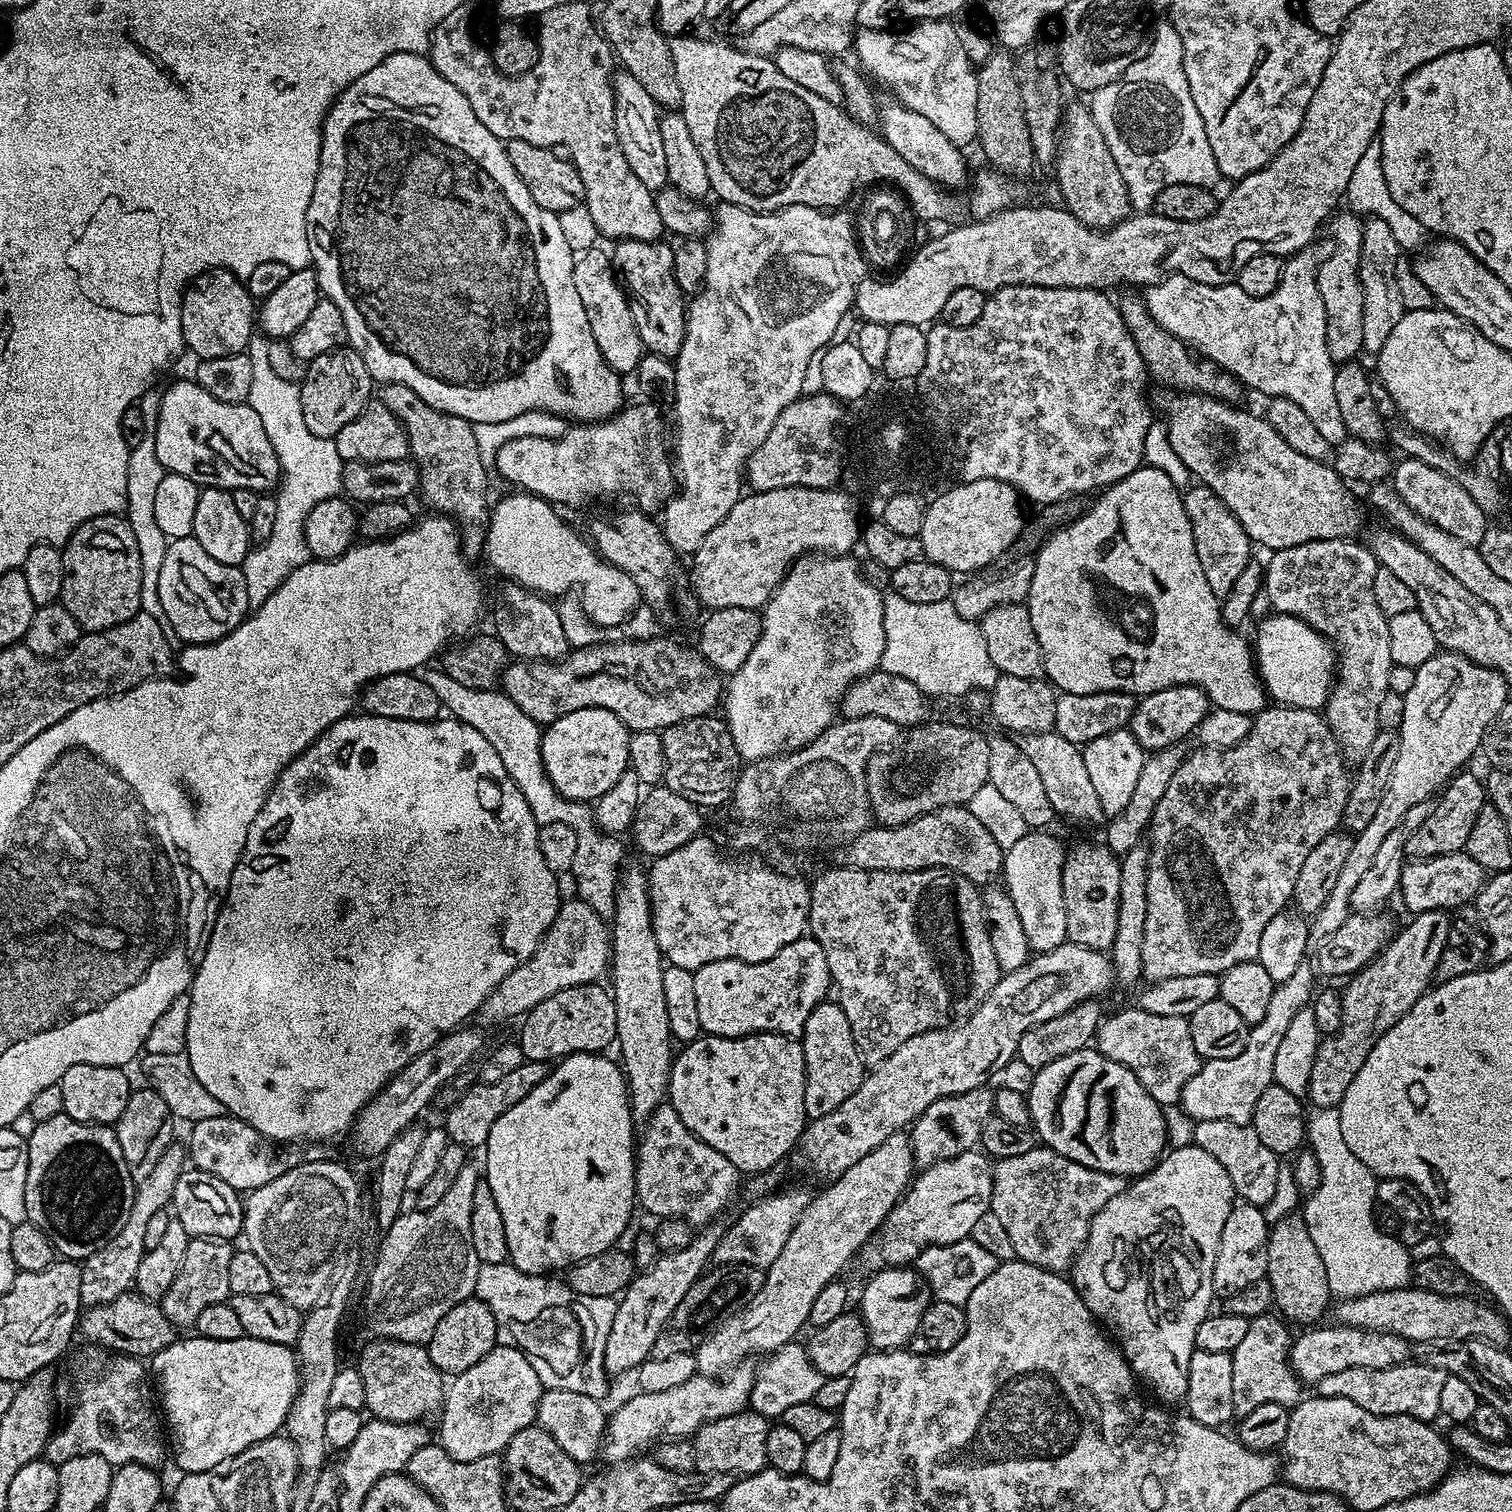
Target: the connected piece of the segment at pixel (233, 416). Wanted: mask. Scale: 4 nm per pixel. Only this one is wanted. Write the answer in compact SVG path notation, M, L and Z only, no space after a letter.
M192 378L163 389L154 450L158 450L158 462L162 462L165 473L180 474L206 488L249 488L264 494L280 483L278 454L262 430L262 418L247 403L218 402Z

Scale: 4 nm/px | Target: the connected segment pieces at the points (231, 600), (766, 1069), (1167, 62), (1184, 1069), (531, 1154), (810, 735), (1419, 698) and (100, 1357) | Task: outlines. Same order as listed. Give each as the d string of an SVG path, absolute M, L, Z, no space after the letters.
M191 535L169 543L162 570L158 573L158 598L162 602L167 627L188 644L221 640L250 612L243 567L210 558Z
M759 1032L749 1036L739 1036L738 1038L722 1038L721 1036L701 1035L700 1039L694 1040L683 1045L684 1048L675 1053L672 1061L672 1073L668 1079L668 1095L672 1108L678 1110L678 1118L686 1122L686 1126L697 1136L706 1142L706 1146L714 1146L718 1154L730 1158L734 1166L741 1174L759 1174L775 1169L776 1163L787 1154L788 1151L795 1149L800 1142L800 1136L806 1127L806 1117L804 1114L804 1103L806 1102L806 1062L804 1061L804 1045L799 1039L791 1036L783 1036L777 1032Z
M1161 19L1157 24L1154 42L1150 46L1150 54L1146 54L1146 58L1134 62L1114 82L1091 93L1090 107L1094 114L1094 122L1098 122L1098 130L1102 130L1102 138L1106 138L1106 146L1110 146L1110 154L1114 154L1114 162L1118 162L1118 174L1122 174L1122 182L1126 182L1126 190L1133 209L1151 209L1155 205L1157 194L1166 186L1185 184L1186 186L1212 188L1216 186L1216 183L1221 183L1222 177L1218 170L1218 162L1214 162L1214 150L1210 150L1210 142L1206 138L1206 126L1202 126L1202 114L1198 114L1198 106L1194 106L1194 98L1190 98L1190 82L1186 82L1186 70L1182 66L1182 38L1178 38L1178 30L1174 30L1171 19Z
M1138 1006L1124 1008L1112 1017L1101 1019L1099 1028L1096 1029L1094 1047L1097 1052L1114 1062L1124 1064L1142 1082L1142 1086L1161 1106L1175 1105L1179 1101L1182 1090L1190 1078L1198 1074L1201 1066L1198 1050L1194 1050L1194 1038L1190 1038L1190 1026L1185 1017L1170 1018L1166 1014L1150 1014Z
M590 1052L565 1056L518 1106L510 1106L494 1122L490 1138L483 1146L482 1172L506 1226L508 1260L531 1276L552 1274L555 1268L567 1270L586 1258L609 1251L615 1245L612 1243L627 1230L632 1207L637 1207L634 1125L628 1082L621 1065L606 1057Z
M805 554L798 560L792 561L791 568L784 574L784 580L772 591L772 596L762 609L760 617L760 637L750 650L750 656L742 666L731 673L726 684L726 691L722 697L722 716L728 725L728 733L732 735L734 746L738 750L741 761L768 760L772 756L787 753L789 750L803 748L811 740L816 740L830 725L838 719L838 705L840 697L854 681L877 671L880 668L880 659L886 646L886 626L884 625L884 598L881 593L866 582L864 573L859 563L852 561L848 554Z
M1437 651L1416 669L1414 686L1410 686L1403 696L1404 709L1398 729L1396 757L1386 782L1386 794L1382 794L1382 802L1378 802L1378 810L1366 830L1355 833L1346 866L1342 866L1342 874L1338 874L1338 882L1334 890L1330 890L1330 898L1326 898L1324 905L1311 917L1309 941L1326 939L1348 920L1352 912L1354 886L1358 886L1362 874L1366 874L1386 834L1402 822L1410 806L1431 801L1467 765L1464 763L1475 752L1477 755L1481 751L1484 730L1490 722L1494 722L1498 710L1509 703L1508 689L1510 684L1502 673L1486 665L1475 664L1456 652Z
M92 1350L88 1363L80 1370L76 1401L68 1412L68 1421L53 1431L44 1448L43 1455L51 1464L58 1466L82 1454L98 1454L113 1466L141 1464L147 1468L161 1467L166 1440L160 1437L162 1424L158 1419L158 1396L149 1373L146 1368L144 1373L140 1364L143 1363L134 1356Z

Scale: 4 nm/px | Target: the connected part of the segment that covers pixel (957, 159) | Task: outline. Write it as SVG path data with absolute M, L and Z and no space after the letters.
M895 98L887 99L881 99L878 104L878 128L886 143L894 146L894 150L898 150L898 154L902 154L902 158L914 166L914 170L926 174L926 178L936 181L945 189L953 190L952 188L960 188L963 184L965 187L970 180L970 171L968 172L968 164L960 153L963 151L957 144L950 142L950 138L946 138L946 134L942 134L942 130L938 130L930 118L922 118L922 114L910 110Z

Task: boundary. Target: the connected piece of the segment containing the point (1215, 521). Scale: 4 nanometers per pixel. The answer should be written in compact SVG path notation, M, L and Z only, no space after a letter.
M1193 483L1183 493L1186 506L1186 518L1190 518L1190 526L1194 530L1194 550L1198 550L1198 562L1202 562L1202 574L1206 574L1206 583L1214 590L1217 598L1230 594L1230 586L1246 570L1248 561L1253 559L1254 545L1252 539L1242 530L1242 522L1234 518L1234 514L1210 490L1207 484Z

